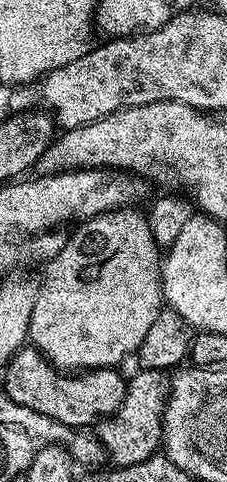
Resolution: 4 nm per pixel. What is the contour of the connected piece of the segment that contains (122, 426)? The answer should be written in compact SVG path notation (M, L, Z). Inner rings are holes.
M140 369L128 381L128 394L118 411L103 418L95 426L94 436L113 466L142 463L142 459L157 456L164 436L164 405L168 401L170 381L158 370Z

